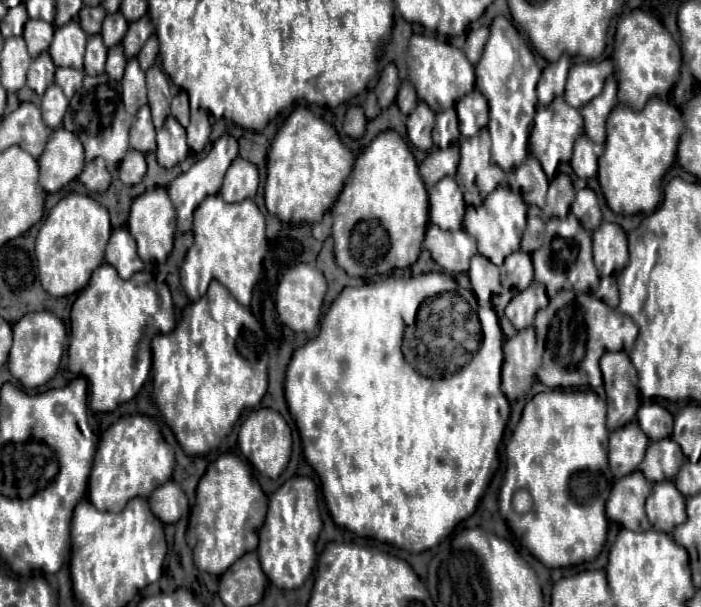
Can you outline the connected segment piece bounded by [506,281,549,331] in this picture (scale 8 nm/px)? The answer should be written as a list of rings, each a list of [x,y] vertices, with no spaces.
[[[533,281],[528,289],[520,291],[510,305],[506,307],[506,317],[512,321],[512,325],[520,331],[524,327],[530,327],[534,321],[534,315],[539,309],[548,305],[549,299],[546,290]]]

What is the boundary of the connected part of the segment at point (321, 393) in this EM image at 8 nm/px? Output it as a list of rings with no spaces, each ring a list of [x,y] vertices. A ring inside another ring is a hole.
[[[343,270],[342,273],[346,277],[344,285],[351,286],[352,279],[356,284],[359,279],[359,286],[361,286],[360,282],[362,280],[362,287],[346,287],[340,295],[338,293],[332,299],[328,299],[328,293],[326,293],[323,303],[323,306],[326,307],[324,307],[323,311],[326,311],[328,306],[330,306],[330,309],[326,311],[326,315],[324,315],[324,319],[320,323],[318,337],[308,341],[306,345],[298,347],[292,353],[292,359],[290,359],[288,367],[286,367],[286,381],[284,381],[286,403],[288,403],[288,409],[290,409],[290,415],[294,417],[296,427],[300,431],[300,439],[302,439],[302,445],[304,445],[304,457],[320,477],[322,491],[324,491],[324,497],[326,497],[326,505],[328,505],[328,511],[330,511],[334,523],[344,527],[344,529],[348,529],[348,531],[352,531],[352,533],[356,533],[356,535],[360,535],[360,537],[374,537],[374,539],[378,539],[382,543],[390,543],[390,545],[394,545],[398,549],[404,549],[404,551],[410,551],[410,553],[422,553],[426,549],[436,547],[442,539],[446,539],[454,531],[454,527],[475,512],[479,500],[489,485],[493,471],[499,466],[498,448],[503,438],[506,423],[508,423],[508,417],[510,417],[510,402],[504,397],[504,393],[500,389],[501,369],[504,359],[502,348],[504,335],[496,311],[492,307],[480,307],[479,305],[477,314],[481,331],[484,331],[484,339],[482,339],[478,353],[472,357],[472,361],[468,365],[464,365],[454,375],[437,378],[418,375],[406,363],[404,351],[402,351],[404,333],[406,333],[406,327],[408,327],[406,323],[414,321],[415,329],[422,301],[433,295],[436,296],[440,293],[451,291],[450,275],[440,272],[410,275],[409,273],[404,274],[404,272],[400,271],[399,273],[396,271],[394,274],[384,276],[376,282],[367,283],[361,277],[354,279],[349,277]]]

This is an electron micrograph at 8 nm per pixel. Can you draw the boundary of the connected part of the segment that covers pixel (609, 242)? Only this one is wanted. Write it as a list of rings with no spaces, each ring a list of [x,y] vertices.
[[[602,223],[594,233],[594,263],[600,275],[614,275],[628,263],[628,241],[620,225]]]

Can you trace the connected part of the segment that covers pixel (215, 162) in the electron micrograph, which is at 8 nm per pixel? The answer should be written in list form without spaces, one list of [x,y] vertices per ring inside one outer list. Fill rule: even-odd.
[[[224,135],[224,137],[220,137],[220,139],[212,145],[210,153],[208,153],[204,159],[196,161],[186,173],[180,173],[180,175],[168,185],[168,195],[170,195],[170,199],[172,199],[172,203],[174,203],[176,211],[178,211],[178,231],[180,231],[180,233],[192,231],[192,227],[194,227],[194,211],[200,207],[200,203],[202,203],[208,195],[216,195],[216,193],[220,191],[222,179],[224,179],[228,167],[232,165],[232,161],[236,159],[236,155],[238,155],[238,141],[236,141],[234,137],[230,137],[230,135]]]

